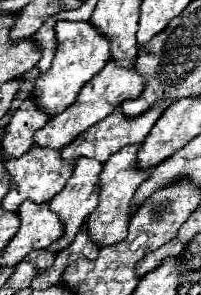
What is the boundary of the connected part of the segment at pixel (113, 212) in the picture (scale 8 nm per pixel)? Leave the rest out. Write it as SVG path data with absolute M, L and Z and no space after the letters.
M128 144L128 148L122 148L120 152L112 154L108 162L104 164L104 170L100 174L100 202L96 210L88 216L88 230L92 234L92 240L96 244L116 244L122 242L128 232L128 222L132 218L132 196L138 190L138 186L152 174L154 168L140 168L138 166L138 150L140 144Z

